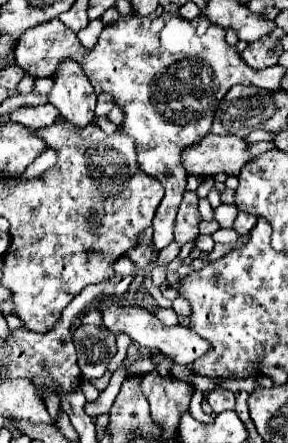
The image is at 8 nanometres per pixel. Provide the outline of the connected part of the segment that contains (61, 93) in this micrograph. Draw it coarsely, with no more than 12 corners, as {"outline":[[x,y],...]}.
{"outline":[[61,61],[49,103],[77,127],[97,95],[77,61]]}

